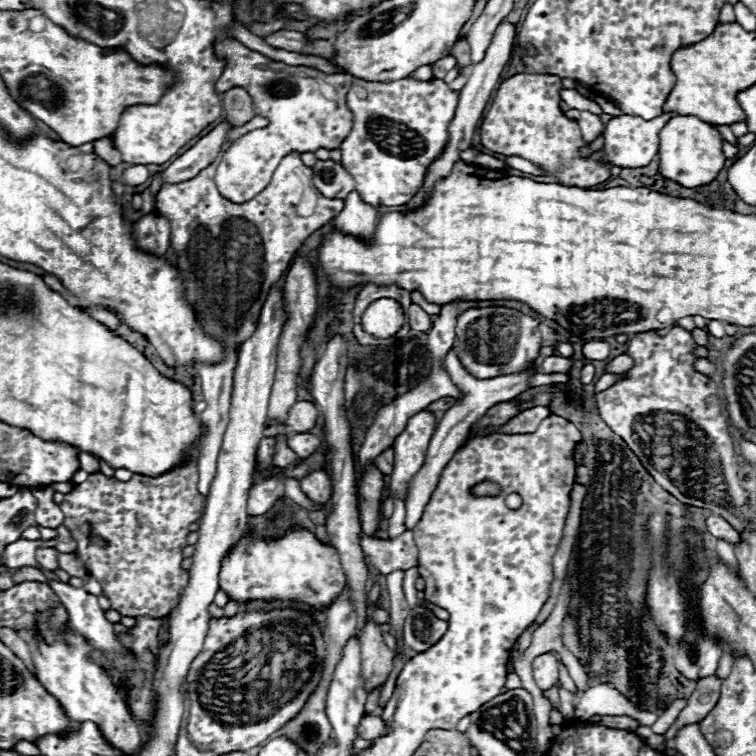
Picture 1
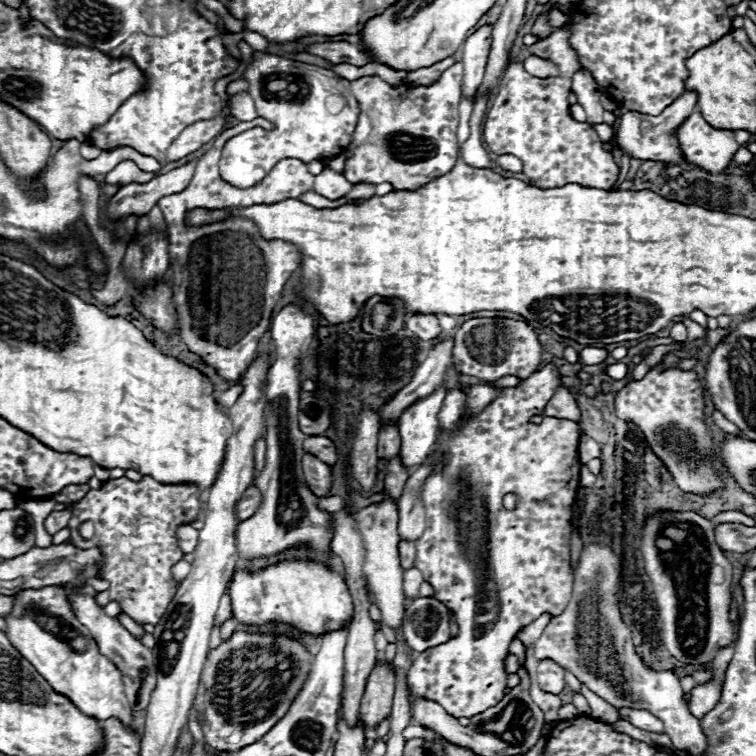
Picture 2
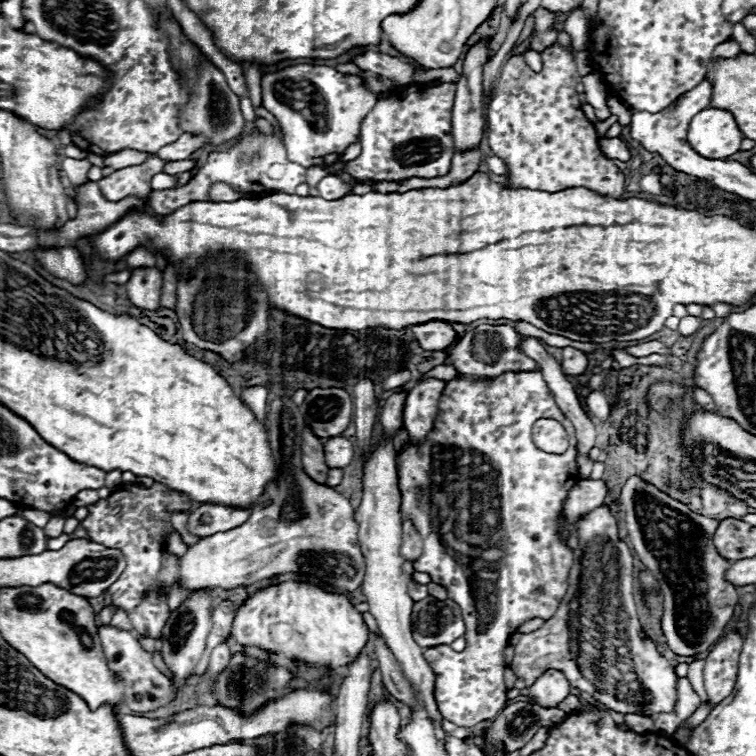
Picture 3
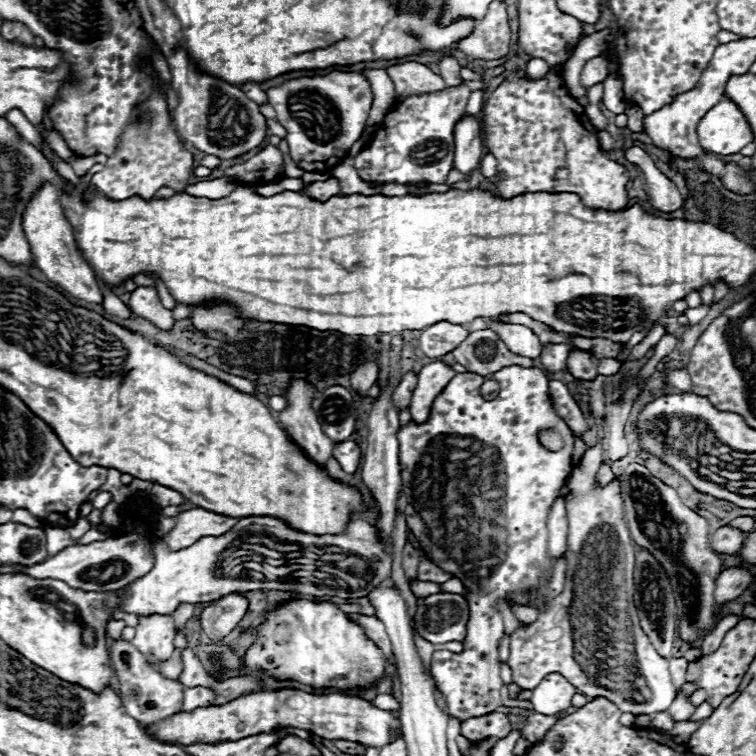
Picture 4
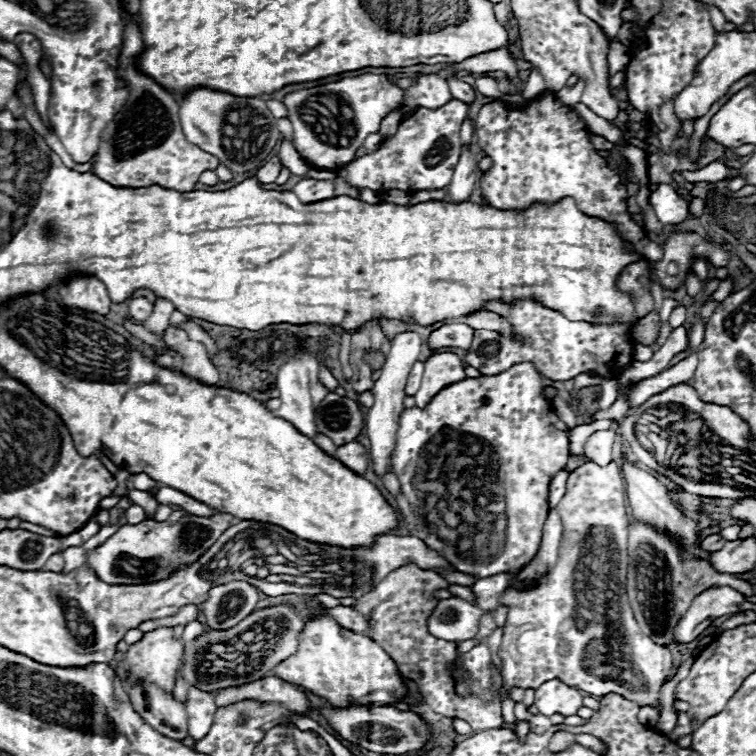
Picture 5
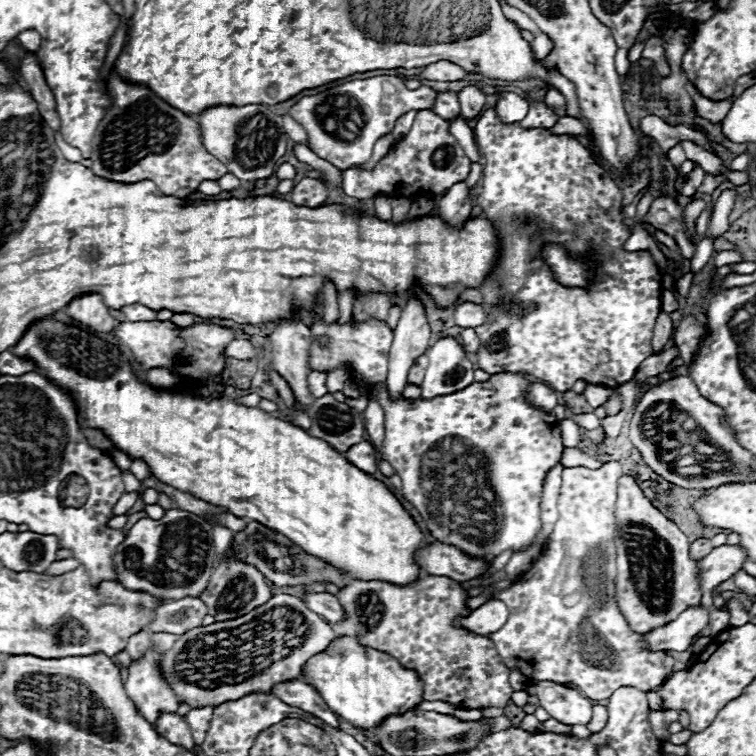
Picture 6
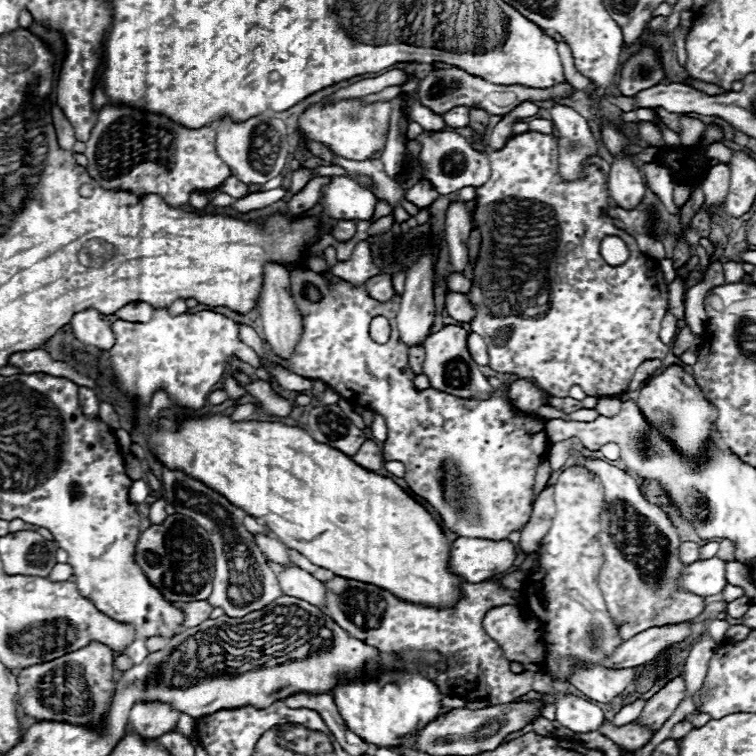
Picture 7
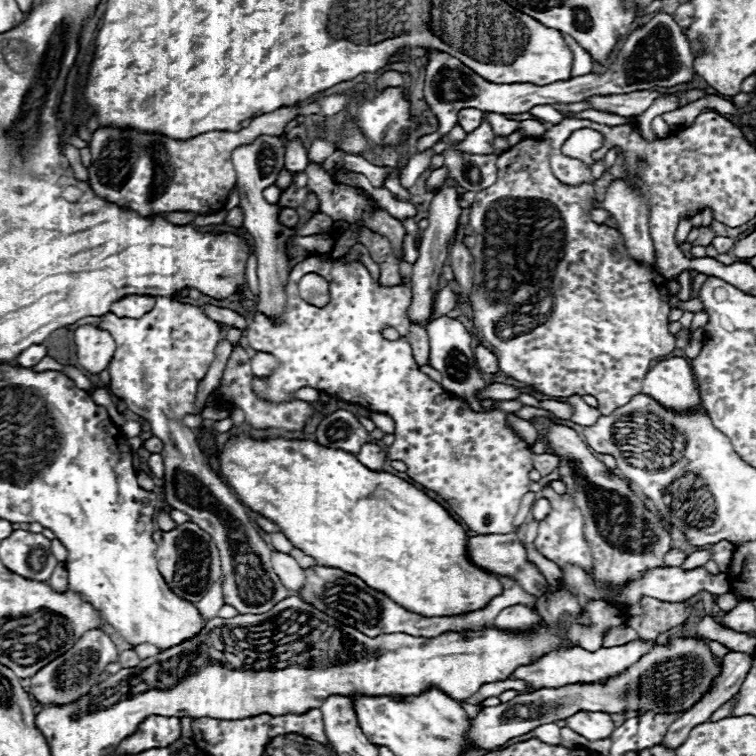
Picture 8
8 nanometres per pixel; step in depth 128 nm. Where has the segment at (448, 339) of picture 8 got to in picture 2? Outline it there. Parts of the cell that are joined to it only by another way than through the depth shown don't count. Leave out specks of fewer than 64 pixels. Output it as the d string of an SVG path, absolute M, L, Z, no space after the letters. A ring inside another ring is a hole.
M442 384L430 396L410 404L400 416L400 456L404 466L416 466L426 460L438 436L438 412L446 396Z

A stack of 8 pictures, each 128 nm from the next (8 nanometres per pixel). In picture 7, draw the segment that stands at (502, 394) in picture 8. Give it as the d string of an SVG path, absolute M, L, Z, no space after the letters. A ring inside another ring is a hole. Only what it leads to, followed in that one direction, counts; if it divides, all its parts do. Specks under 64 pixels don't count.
M516 380L510 386L510 398L514 400L514 406L518 406L524 412L528 412L528 410L536 412L544 404L542 402L542 390L528 380Z

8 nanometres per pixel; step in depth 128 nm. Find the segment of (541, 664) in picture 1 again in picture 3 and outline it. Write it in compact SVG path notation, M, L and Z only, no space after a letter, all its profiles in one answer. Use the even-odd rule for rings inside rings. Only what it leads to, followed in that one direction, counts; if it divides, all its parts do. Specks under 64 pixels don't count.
M546 670L532 686L530 686L530 698L536 700L542 708L554 708L558 706L566 696L570 694L570 682L562 676L558 670Z

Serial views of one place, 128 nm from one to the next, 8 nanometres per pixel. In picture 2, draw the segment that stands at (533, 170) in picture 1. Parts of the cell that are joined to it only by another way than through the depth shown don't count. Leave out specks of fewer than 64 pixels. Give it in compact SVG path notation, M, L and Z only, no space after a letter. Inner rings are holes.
M510 154L498 156L498 158L496 158L496 164L498 164L502 170L510 170L510 172L520 172L520 170L522 170L522 162L520 162L516 156L510 156Z

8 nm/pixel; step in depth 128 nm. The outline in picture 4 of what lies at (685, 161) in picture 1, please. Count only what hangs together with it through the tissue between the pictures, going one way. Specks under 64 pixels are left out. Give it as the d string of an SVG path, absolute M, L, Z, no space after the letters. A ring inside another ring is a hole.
M724 98L720 100L698 124L696 128L698 132L698 142L700 146L706 150L706 152L712 152L712 154L738 154L746 144L754 142L754 132L746 120L746 116L742 114L742 110L736 106L736 102L732 102L730 98Z

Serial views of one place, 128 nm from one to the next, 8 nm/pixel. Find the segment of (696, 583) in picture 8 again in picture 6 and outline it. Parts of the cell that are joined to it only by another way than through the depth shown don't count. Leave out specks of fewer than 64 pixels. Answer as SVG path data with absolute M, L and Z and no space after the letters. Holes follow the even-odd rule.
M718 546L708 556L698 560L698 582L702 592L710 594L724 580L734 576L744 564L746 552L738 546Z

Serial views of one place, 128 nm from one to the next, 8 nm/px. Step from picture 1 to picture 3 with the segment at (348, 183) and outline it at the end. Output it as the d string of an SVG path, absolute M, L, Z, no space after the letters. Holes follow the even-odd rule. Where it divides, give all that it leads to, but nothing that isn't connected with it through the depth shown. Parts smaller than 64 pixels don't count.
M326 176L318 182L318 196L324 200L338 200L346 194L350 194L350 186L344 184L338 176Z

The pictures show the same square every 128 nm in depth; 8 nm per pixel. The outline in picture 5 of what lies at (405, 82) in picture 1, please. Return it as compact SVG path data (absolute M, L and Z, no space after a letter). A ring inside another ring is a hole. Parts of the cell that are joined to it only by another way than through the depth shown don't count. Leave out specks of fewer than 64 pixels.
M456 98L438 110L418 108L414 116L400 122L398 132L384 140L376 152L366 154L342 168L340 178L350 188L370 188L374 192L394 188L404 192L446 188L462 154L460 126L466 120L466 114L468 106Z

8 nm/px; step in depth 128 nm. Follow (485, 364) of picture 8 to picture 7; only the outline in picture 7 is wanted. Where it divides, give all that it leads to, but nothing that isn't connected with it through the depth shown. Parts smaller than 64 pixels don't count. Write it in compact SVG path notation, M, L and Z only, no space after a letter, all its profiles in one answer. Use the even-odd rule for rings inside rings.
M470 332L470 336L468 336L468 350L470 350L470 354L472 354L472 358L474 358L476 364L488 366L488 362L490 362L488 348L486 348L484 340L476 332Z

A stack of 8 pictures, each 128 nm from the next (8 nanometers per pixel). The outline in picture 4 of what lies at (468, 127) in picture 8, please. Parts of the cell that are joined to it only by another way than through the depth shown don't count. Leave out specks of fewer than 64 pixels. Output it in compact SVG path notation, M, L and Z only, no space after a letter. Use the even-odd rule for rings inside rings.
M404 62L388 68L390 78L396 86L396 96L404 98L410 94L432 94L440 92L444 86L444 80L434 74L430 68L418 62Z

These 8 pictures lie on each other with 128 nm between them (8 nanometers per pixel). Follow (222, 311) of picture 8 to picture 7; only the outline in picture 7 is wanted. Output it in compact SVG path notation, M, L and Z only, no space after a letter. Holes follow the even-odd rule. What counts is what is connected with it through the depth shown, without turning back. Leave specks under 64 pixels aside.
M236 322L236 324L238 324L238 330L240 330L240 340L242 340L244 344L248 344L250 348L254 348L256 354L262 358L264 352L266 352L266 348L264 348L264 340L262 340L250 326L240 324L240 322Z

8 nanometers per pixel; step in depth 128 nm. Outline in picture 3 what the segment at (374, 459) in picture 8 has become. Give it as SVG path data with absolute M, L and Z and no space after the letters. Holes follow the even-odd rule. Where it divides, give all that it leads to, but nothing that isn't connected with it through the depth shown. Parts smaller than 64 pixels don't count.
M342 436L330 438L324 444L324 452L326 452L326 464L330 464L330 468L346 468L356 456L354 444Z

